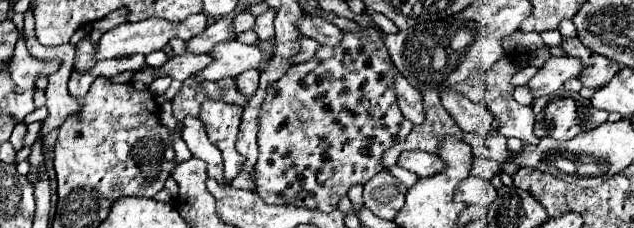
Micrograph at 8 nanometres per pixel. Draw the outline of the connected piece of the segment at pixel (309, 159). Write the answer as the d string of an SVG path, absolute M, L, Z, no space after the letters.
M363 25L363 31L371 35L371 43L363 43L363 39L345 33L337 47L323 45L315 59L291 67L291 71L287 71L287 75L283 75L283 79L279 79L279 83L275 83L275 87L267 93L263 119L259 119L259 159L255 165L259 185L257 193L265 203L295 203L331 211L351 185L367 183L381 171L379 159L385 149L393 147L411 133L413 123L403 117L399 105L395 103L391 63L385 61L389 59L389 53L375 29Z

